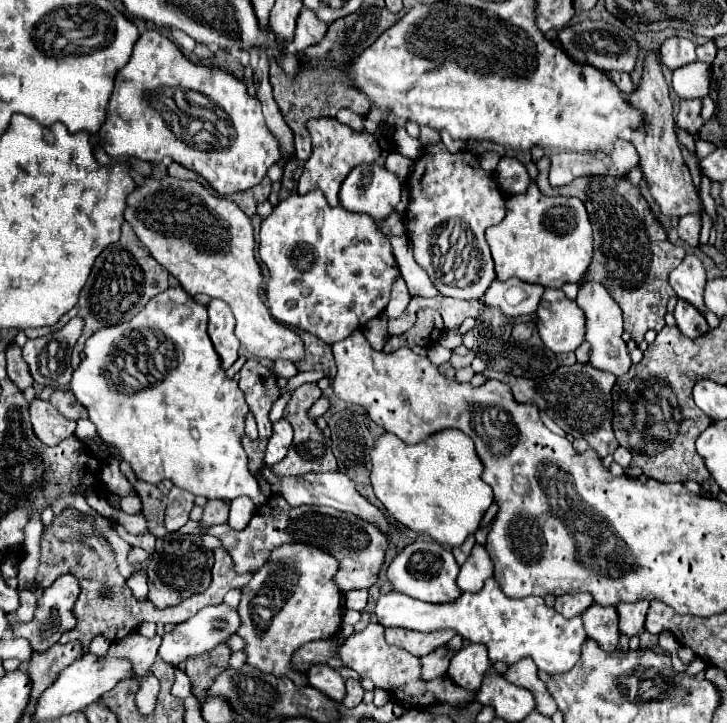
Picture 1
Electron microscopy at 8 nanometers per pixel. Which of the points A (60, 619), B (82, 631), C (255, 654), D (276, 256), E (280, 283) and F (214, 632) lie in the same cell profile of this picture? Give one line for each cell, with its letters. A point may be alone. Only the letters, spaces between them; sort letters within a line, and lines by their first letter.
A
B
C
D E
F

